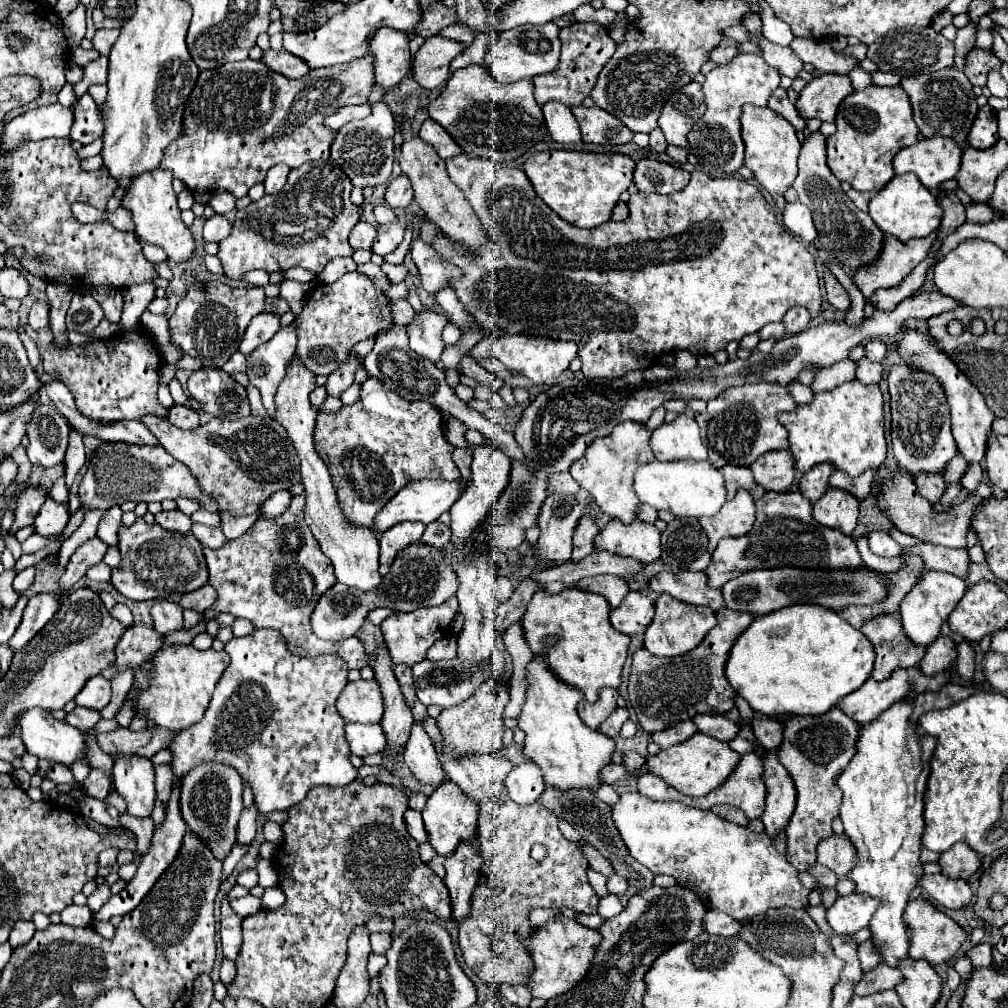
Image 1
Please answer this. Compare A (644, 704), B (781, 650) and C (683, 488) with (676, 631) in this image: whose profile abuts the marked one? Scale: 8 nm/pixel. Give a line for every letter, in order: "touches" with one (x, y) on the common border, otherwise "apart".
A: touches (686, 651)
B: apart
C: apart

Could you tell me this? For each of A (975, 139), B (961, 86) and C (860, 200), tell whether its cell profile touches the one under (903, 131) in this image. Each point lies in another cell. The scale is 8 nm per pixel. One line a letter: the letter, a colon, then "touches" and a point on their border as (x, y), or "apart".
A: apart
B: touches (910, 106)
C: touches (862, 191)

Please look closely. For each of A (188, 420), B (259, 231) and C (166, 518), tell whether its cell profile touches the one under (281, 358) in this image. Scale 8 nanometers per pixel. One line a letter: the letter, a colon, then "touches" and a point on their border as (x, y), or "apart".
A: apart
B: apart
C: apart

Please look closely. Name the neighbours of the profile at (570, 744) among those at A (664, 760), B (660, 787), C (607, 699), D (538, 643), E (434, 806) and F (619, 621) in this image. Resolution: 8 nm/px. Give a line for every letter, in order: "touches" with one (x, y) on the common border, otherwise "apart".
A: apart
B: apart
C: touches (581, 718)
D: touches (560, 679)
E: apart
F: apart

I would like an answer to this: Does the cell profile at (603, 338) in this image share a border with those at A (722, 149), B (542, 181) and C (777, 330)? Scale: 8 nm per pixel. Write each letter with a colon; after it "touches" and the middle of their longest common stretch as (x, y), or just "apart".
A: touches (715, 177)
B: touches (555, 211)
C: touches (768, 323)

